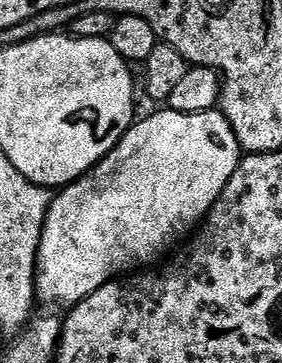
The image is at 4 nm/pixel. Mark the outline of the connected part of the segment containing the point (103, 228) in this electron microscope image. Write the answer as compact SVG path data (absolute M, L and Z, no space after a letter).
M158 109L147 119L139 118L89 173L51 198L36 261L37 298L46 303L73 305L115 277L149 268L146 266L156 262L177 241L178 235L193 232L205 220L243 158L242 146L221 110L180 113Z

